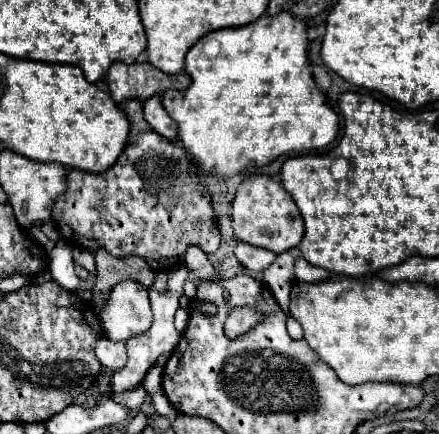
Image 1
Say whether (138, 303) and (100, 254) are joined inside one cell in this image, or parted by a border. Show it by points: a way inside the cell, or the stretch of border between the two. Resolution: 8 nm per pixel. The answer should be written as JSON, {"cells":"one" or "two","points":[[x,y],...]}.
{"cells":"two","points":[[96,309],[102,307],[103,302],[108,298],[109,292],[120,281],[135,280],[135,282],[149,288]]}

